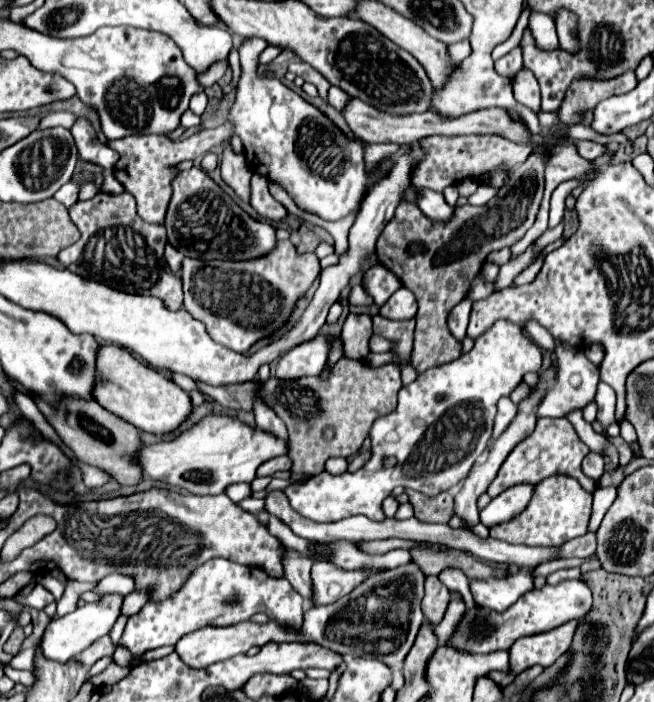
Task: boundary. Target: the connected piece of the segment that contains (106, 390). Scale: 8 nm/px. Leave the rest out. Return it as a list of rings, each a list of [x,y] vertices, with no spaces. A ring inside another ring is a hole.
[[[102,346],[98,364],[98,384],[96,384],[96,402],[108,412],[126,420],[142,432],[156,436],[166,436],[180,428],[186,418],[192,414],[192,400],[172,380],[166,380],[160,372],[136,360],[126,348],[120,346]]]

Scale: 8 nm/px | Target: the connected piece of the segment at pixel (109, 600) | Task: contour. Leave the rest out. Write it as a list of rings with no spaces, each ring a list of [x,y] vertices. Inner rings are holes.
[[[108,594],[102,596],[102,600],[98,604],[84,604],[80,606],[76,612],[50,620],[50,624],[46,626],[42,638],[40,638],[40,650],[42,656],[48,660],[56,660],[56,662],[68,662],[72,658],[76,658],[84,648],[88,648],[94,640],[106,636],[114,622],[120,616],[120,606],[122,606],[122,596],[116,594]]]

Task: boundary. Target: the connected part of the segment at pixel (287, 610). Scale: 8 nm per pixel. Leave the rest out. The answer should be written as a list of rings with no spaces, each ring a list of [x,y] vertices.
[[[214,558],[196,568],[188,578],[188,584],[184,584],[176,596],[162,604],[144,604],[142,610],[128,620],[120,644],[128,646],[128,650],[138,656],[158,646],[174,646],[184,632],[194,632],[202,626],[232,626],[250,620],[258,612],[268,614],[268,618],[280,626],[300,630],[304,600],[284,577],[270,578],[260,568],[248,568],[224,558]]]

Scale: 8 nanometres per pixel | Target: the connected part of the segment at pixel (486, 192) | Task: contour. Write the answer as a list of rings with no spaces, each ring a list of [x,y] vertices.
[[[480,184],[480,188],[468,198],[468,204],[472,204],[472,206],[484,206],[492,196],[494,196],[496,192],[494,192],[494,188],[488,188],[488,186],[484,186],[484,184]]]

